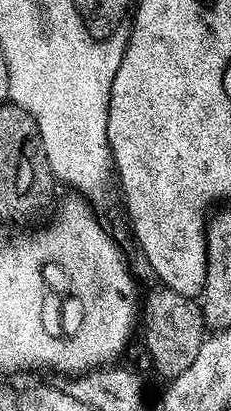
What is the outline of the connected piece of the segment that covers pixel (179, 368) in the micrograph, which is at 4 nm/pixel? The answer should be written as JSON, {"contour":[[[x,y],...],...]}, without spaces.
{"contour":[[[168,287],[157,289],[144,296],[141,305],[141,327],[145,329],[145,345],[156,371],[164,379],[172,379],[193,365],[205,338],[202,308],[190,296],[174,293]]]}

